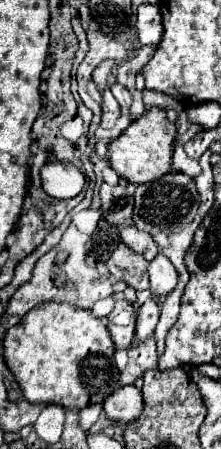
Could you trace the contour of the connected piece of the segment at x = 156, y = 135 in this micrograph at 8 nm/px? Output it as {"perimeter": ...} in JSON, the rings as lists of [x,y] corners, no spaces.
{"perimeter":[[[150,108],[144,116],[134,120],[114,142],[108,146],[110,168],[120,176],[124,184],[146,184],[168,174],[172,170],[172,152],[176,140],[176,126],[168,122],[164,108]]]}

